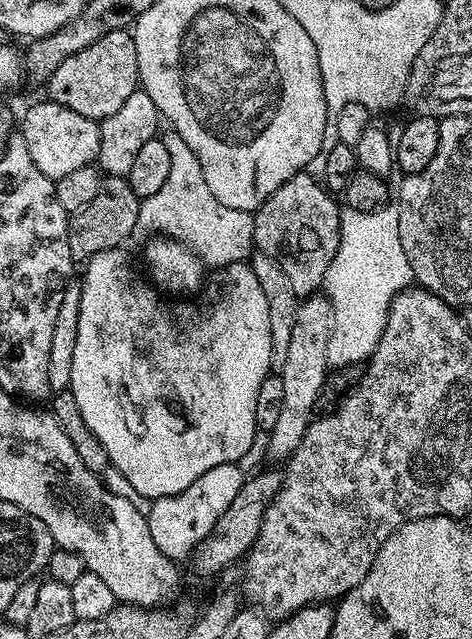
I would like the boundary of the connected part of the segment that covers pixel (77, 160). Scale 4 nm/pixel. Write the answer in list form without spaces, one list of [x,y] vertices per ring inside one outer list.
[[[53,101],[34,103],[20,119],[20,134],[24,137],[24,145],[28,145],[28,153],[36,169],[44,173],[44,177],[57,181],[67,173],[76,169],[91,166],[97,160],[100,147],[100,126],[95,120],[80,117],[80,113],[72,113],[64,105]]]

